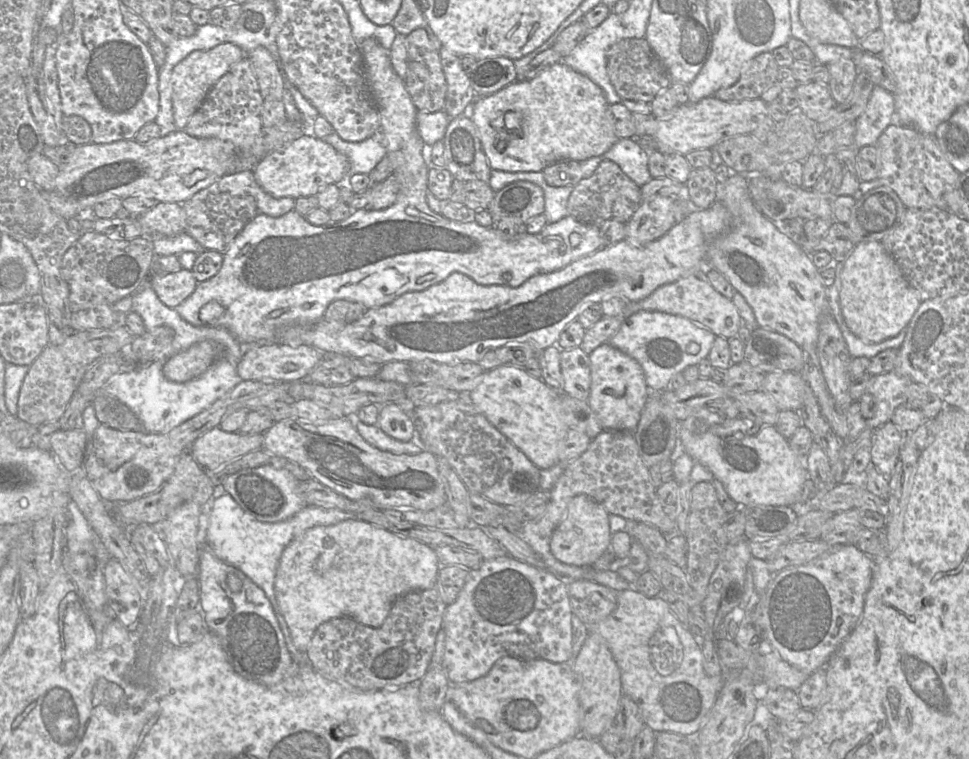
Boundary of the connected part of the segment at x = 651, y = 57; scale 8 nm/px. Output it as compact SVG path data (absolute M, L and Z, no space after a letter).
M645 37L622 39L611 46L607 52L607 69L618 95L629 100L651 103L660 92L672 84L665 66Z

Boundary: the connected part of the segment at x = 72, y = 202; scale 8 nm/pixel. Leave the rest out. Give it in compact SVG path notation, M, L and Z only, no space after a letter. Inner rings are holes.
M176 130L165 136L147 142L132 139L111 143L88 143L77 145L69 162L59 165L59 174L52 190L42 191L51 209L68 220L92 211L94 205L112 197L121 199L133 195L144 195L157 202L183 203L198 191L231 173L231 164L237 155L237 147L229 141L218 138L197 138L184 130Z

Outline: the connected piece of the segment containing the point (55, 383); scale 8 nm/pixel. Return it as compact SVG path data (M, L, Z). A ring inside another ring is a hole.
M120 322L109 329L73 332L60 345L48 344L29 366L16 416L34 426L59 421L88 368L104 355L125 352L133 339L134 335Z

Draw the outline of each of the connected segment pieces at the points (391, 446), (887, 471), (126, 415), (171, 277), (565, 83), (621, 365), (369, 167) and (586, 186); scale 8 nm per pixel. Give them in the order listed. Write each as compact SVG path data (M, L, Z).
M355 417L355 427L360 435L372 446L395 455L415 455L423 451L420 444L414 440L402 442L387 435L378 425L368 425Z
M888 421L874 431L871 464L886 477L890 477L900 453L904 434L892 422Z
M98 392L92 399L100 424L121 431L143 431L137 416L115 397Z
M181 269L172 273L152 273L149 285L158 298L168 307L176 309L196 289L198 282L191 270Z
M559 61L534 78L518 79L494 94L477 97L468 112L475 124L491 169L506 172L539 172L563 160L578 162L607 152L618 140L609 104L601 87L588 76Z
M608 342L597 347L589 355L589 361L591 386L587 401L603 430L634 433L641 412L651 393L641 365Z
M380 130L359 142L345 141L334 132L323 140L346 156L349 162L349 174L369 175L386 156L385 137Z
M610 160L602 161L593 174L581 179L572 190L568 199L568 214L586 224L600 225L602 246L615 244L626 238L626 223L615 219L612 215L612 206L618 197L625 197L635 204L640 204L640 188L631 180L621 168Z

